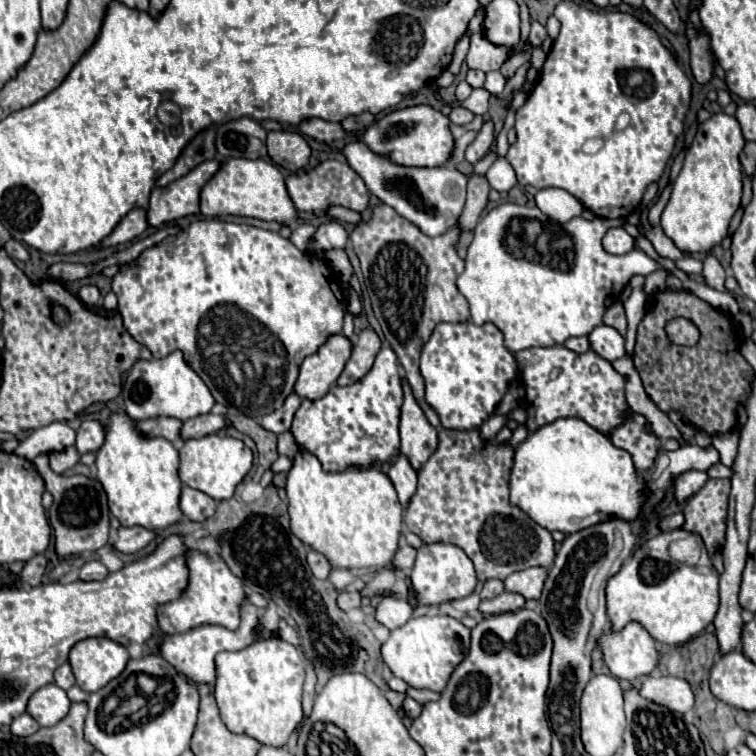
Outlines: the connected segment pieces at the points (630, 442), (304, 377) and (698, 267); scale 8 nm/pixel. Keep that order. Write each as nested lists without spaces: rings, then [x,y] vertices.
[[[633,414],[633,418],[625,420],[623,426],[619,426],[607,434],[615,446],[625,448],[633,456],[635,468],[639,472],[645,472],[653,464],[653,460],[661,448],[661,440],[651,436],[649,432],[645,432],[645,424],[645,416]]]
[[[333,334],[311,356],[307,356],[299,368],[295,392],[301,398],[321,398],[335,384],[351,356],[351,340],[343,334]]]
[[[691,256],[677,260],[675,266],[677,266],[679,270],[683,270],[685,274],[701,274],[701,270],[703,270],[703,262],[697,260],[697,258],[691,258]]]

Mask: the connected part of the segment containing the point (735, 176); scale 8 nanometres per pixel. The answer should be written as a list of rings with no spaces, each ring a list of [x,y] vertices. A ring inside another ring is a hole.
[[[715,114],[699,126],[685,156],[681,174],[673,184],[671,198],[661,214],[661,228],[681,252],[711,252],[729,232],[729,222],[741,202],[739,152],[745,146],[741,128],[733,116]]]

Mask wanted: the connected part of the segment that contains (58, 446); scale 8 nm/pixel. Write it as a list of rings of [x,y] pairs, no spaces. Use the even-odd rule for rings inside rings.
[[[53,422],[49,426],[35,430],[31,436],[27,436],[19,444],[15,454],[27,460],[33,460],[37,454],[59,452],[73,444],[75,444],[75,430],[71,430],[65,422]]]

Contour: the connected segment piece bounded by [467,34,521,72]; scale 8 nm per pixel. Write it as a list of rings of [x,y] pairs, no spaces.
[[[473,34],[471,36],[471,48],[467,54],[467,66],[477,68],[483,72],[499,70],[501,64],[515,52],[521,52],[521,48],[511,48],[511,46],[497,46],[489,42],[483,34]]]

